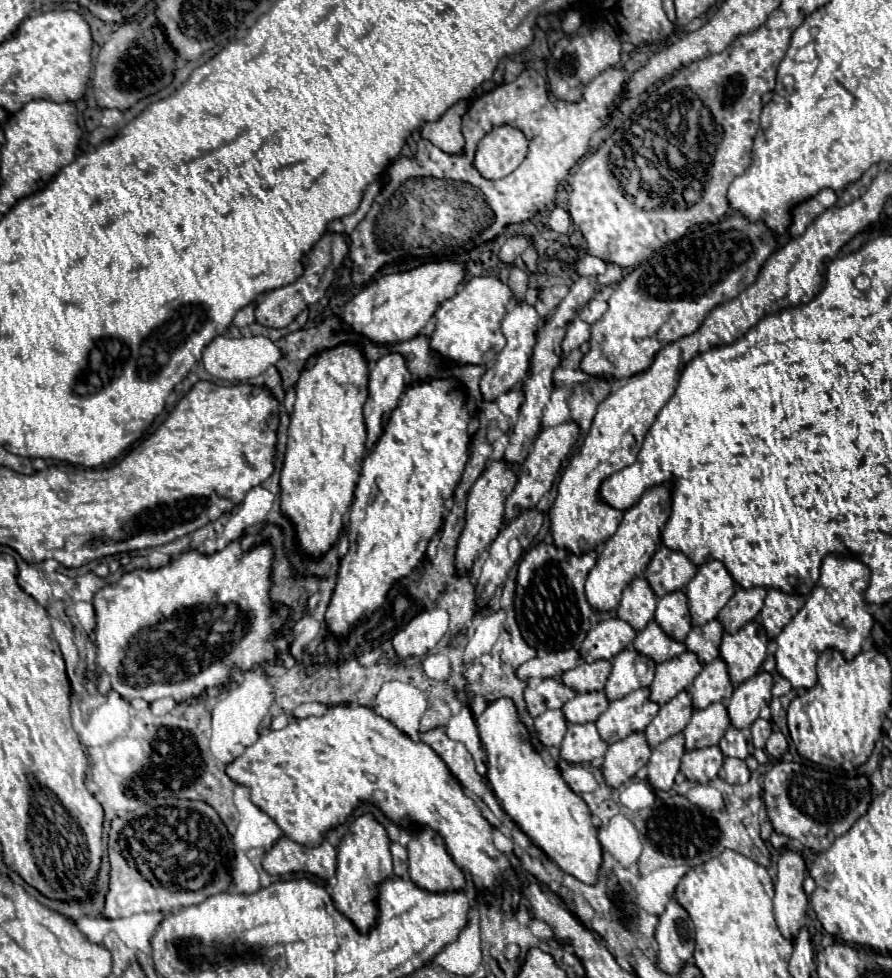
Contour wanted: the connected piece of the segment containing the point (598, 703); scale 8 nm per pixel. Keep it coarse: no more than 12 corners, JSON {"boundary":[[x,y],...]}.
{"boundary":[[604,692],[576,694],[562,706],[566,722],[586,724],[606,710]]}

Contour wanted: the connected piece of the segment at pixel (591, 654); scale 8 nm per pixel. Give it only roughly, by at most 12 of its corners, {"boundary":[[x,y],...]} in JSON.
{"boundary":[[620,618],[596,624],[582,652],[588,660],[612,660],[636,632]]}

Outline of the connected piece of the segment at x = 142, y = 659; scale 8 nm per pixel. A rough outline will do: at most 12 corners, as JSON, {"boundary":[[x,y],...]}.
{"boundary":[[272,546],[196,550],[94,596],[126,700],[198,698],[280,652]]}

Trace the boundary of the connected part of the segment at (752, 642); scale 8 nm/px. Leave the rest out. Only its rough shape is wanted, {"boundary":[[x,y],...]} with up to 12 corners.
{"boundary":[[760,622],[724,634],[720,658],[734,686],[752,678],[766,658]]}

